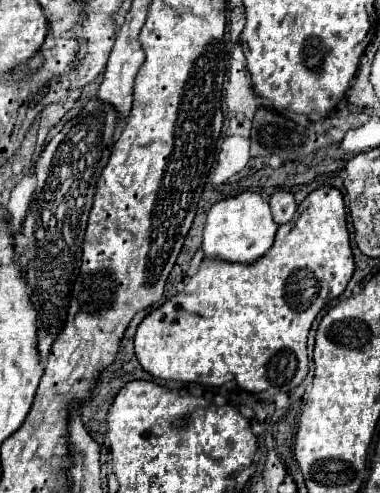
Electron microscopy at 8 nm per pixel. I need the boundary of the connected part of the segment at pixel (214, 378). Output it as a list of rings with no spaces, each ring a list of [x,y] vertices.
[[[320,186],[314,192],[310,192],[306,196],[306,200],[302,202],[302,206],[298,206],[296,216],[282,224],[278,228],[276,240],[272,244],[272,248],[256,262],[252,264],[230,264],[230,262],[220,262],[216,258],[204,258],[200,270],[186,282],[186,288],[182,290],[182,294],[172,296],[170,300],[166,300],[160,308],[152,310],[138,326],[136,336],[134,336],[134,350],[136,350],[136,358],[142,364],[142,368],[146,372],[150,372],[154,378],[162,378],[162,380],[178,380],[178,382],[196,382],[196,384],[204,384],[204,386],[222,386],[224,382],[238,382],[240,388],[244,388],[246,392],[264,396],[264,398],[272,398],[280,392],[292,392],[292,388],[296,388],[308,374],[308,356],[306,356],[306,338],[308,338],[308,330],[312,326],[312,322],[316,320],[318,312],[324,308],[324,304],[328,300],[338,298],[348,280],[354,274],[354,258],[352,258],[352,248],[350,248],[350,234],[348,234],[348,224],[346,224],[346,208],[344,208],[344,198],[340,194],[338,188],[334,186]]]

